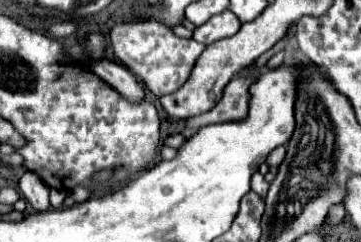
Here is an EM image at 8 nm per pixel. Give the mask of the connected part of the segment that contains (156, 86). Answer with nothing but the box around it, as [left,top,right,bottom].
[109,19,205,97]

